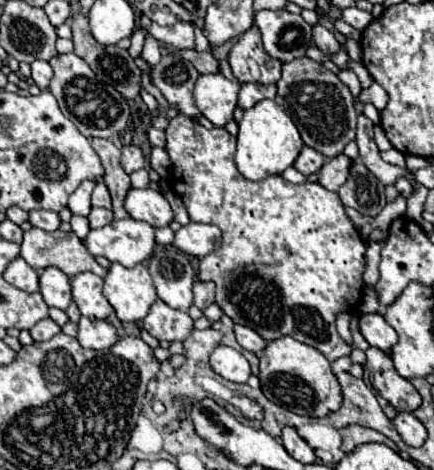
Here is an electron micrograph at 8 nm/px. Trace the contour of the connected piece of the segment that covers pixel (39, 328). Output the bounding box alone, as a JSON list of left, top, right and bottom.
[30,318,62,342]

